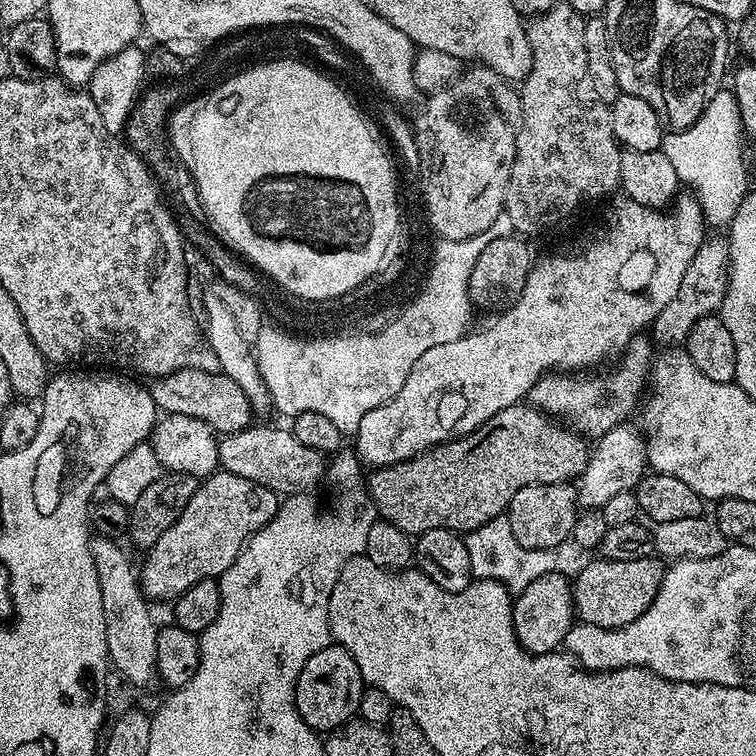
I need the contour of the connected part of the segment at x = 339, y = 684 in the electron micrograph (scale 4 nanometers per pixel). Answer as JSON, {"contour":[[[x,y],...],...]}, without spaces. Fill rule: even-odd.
{"contour":[[[333,642],[327,648],[318,650],[302,666],[296,683],[296,705],[302,722],[310,726],[317,734],[327,734],[338,726],[347,724],[359,713],[360,699],[366,685],[354,658],[346,649]]]}

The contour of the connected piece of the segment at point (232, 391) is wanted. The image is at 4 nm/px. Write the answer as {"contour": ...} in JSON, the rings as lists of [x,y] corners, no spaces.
{"contour":[[[183,368],[168,376],[157,377],[151,383],[149,392],[161,413],[186,414],[187,417],[198,418],[210,425],[214,432],[224,436],[241,432],[251,425],[253,421],[251,418],[254,418],[246,394],[242,393],[232,378],[220,371],[210,372]]]}

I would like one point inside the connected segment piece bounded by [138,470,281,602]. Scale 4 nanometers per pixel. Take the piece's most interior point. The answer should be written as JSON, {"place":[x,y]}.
{"place":[200,545]}

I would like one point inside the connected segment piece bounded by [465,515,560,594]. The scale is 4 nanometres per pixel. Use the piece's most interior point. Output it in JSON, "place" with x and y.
{"place":[495,554]}

